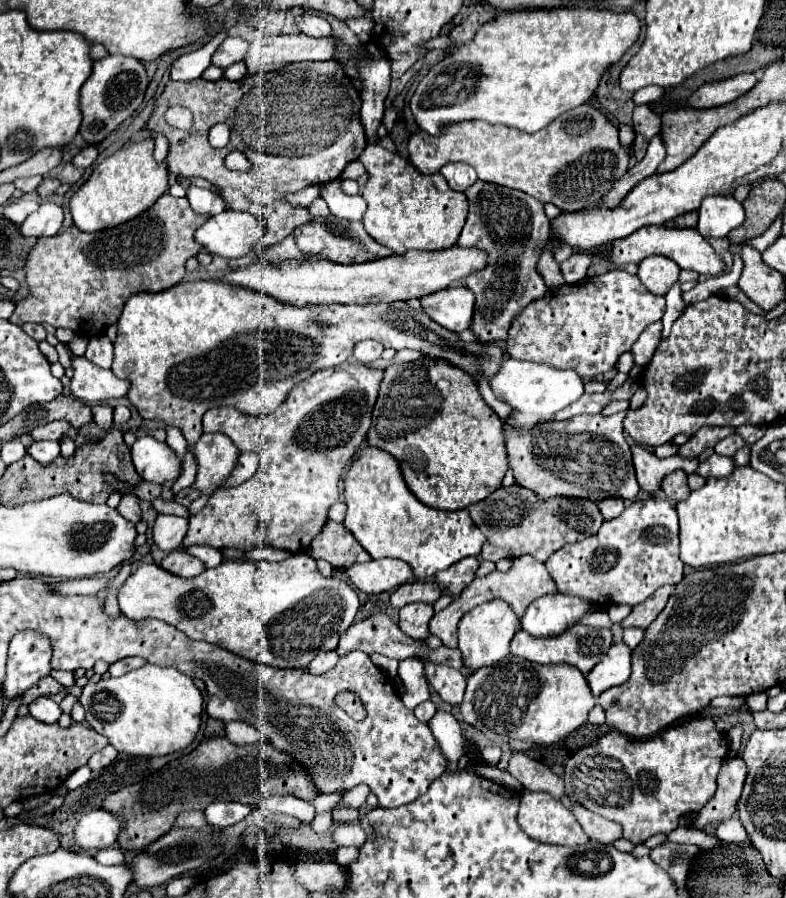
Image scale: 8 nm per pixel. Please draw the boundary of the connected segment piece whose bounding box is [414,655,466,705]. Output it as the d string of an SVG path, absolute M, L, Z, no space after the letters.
M416 655L414 659L418 659L424 665L424 677L428 685L442 697L442 701L460 705L466 689L464 673L458 669L446 667L444 663L430 663L430 659L422 659L420 655Z

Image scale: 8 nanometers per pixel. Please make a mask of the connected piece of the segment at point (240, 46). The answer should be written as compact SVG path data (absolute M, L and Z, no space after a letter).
M226 37L224 43L212 55L212 63L220 69L226 69L226 67L242 61L244 55L248 53L248 47L250 47L250 43L244 41L242 37Z

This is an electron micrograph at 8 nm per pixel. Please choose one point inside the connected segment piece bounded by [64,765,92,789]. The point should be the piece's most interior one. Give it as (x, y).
(80, 776)

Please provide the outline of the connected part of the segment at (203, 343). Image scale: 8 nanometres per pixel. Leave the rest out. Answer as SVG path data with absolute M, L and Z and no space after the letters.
M192 281L174 285L162 293L132 295L118 319L118 339L114 342L114 375L130 379L128 399L144 419L162 419L170 427L178 427L188 445L202 435L202 415L208 409L228 405L246 415L262 417L280 407L286 395L314 371L334 369L350 359L358 341L376 339L384 347L418 349L432 357L448 359L452 365L470 375L484 371L490 379L502 365L504 353L496 345L464 343L454 333L438 327L422 311L414 311L408 303L374 303L374 305L282 305L268 295L244 291L222 281Z

